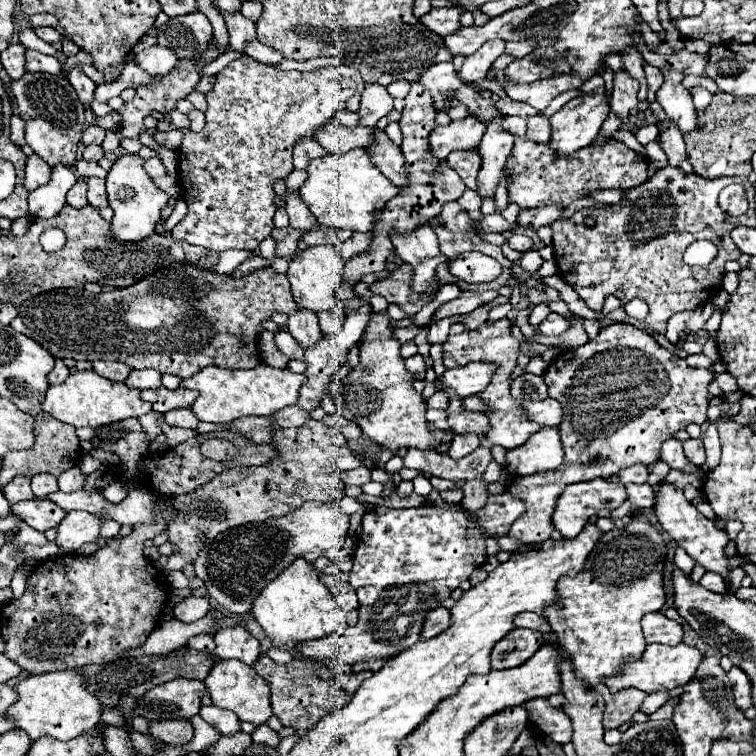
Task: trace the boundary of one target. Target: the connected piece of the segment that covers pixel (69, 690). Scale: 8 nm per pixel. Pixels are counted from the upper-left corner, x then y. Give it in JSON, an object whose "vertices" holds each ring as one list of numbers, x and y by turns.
{"vertices":[[77,669,29,675,27,679,19,681,15,689,19,693,19,699,9,707,7,717,13,717,13,721,17,721,17,727,27,731,33,741,43,735,69,741,101,723,103,705,93,693,87,691,85,677]]}

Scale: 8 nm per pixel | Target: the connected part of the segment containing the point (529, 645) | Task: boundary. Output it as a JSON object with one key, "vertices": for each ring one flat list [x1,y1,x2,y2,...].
{"vertices":[[515,627,513,633,505,635,491,653,493,669,511,669,523,665,545,641,545,635,533,629]]}

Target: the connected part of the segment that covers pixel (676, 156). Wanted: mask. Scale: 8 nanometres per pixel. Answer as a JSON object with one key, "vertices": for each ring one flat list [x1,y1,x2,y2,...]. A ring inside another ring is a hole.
{"vertices":[[657,101,651,103,651,111,657,115,657,119,661,119,661,121,657,123,657,125,659,125,659,141,661,141,661,147,665,149,665,153,667,153,669,165,679,167,681,161,687,161,687,151,685,151,683,135,681,135,681,131,669,121,669,117,667,117,665,111,661,109,661,105,657,105]]}

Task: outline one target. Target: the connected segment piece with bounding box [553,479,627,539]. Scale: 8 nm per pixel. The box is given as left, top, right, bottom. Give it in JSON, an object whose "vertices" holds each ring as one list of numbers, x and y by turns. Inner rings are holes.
{"vertices":[[593,479,593,481,567,485,565,491,557,499,557,505,555,505,555,511,553,511,553,525,565,539,573,539,585,527,589,517,597,515,601,509,607,509,607,511,617,509,619,505,623,505,625,499,627,499,625,487,617,485,617,483,611,483,607,479]]}

